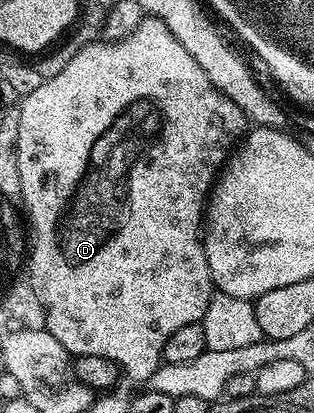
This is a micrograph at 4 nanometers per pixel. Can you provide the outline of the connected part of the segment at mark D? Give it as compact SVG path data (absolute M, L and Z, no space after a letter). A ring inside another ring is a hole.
M144 17L133 31L113 39L116 39L113 43L93 41L86 45L86 49L76 51L62 73L43 80L34 93L19 100L20 111L16 115L18 167L24 171L24 175L18 181L28 195L28 202L39 227L40 242L37 249L30 253L26 264L32 268L36 291L39 291L40 299L45 305L47 331L73 356L106 357L114 361L117 367L126 369L126 375L130 378L137 379L140 385L144 385L160 368L170 333L182 329L182 325L201 322L212 300L214 284L204 252L202 220L205 218L206 204L217 182L218 172L225 166L230 152L245 134L246 120L242 109L238 109L238 105L234 105L230 97L221 93L209 78L201 75L194 57L190 57L190 53L182 49L178 37L174 37L174 33L170 33L170 29L166 29L160 19Z

